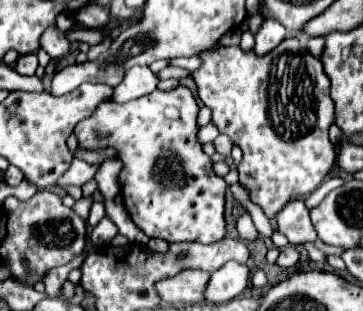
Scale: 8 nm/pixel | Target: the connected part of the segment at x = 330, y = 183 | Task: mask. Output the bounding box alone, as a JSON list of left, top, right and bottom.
[305,176,343,208]

